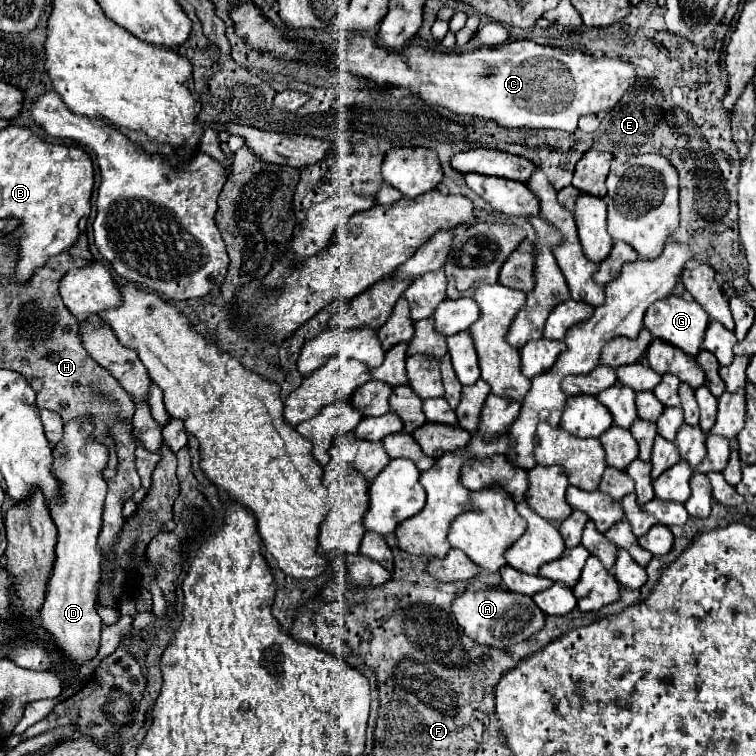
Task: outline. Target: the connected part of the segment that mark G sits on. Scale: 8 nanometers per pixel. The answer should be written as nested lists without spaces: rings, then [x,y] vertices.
[[[670,295],[666,299],[660,299],[658,303],[654,303],[646,311],[644,327],[650,329],[652,337],[658,337],[658,339],[682,349],[686,355],[696,357],[700,347],[702,347],[702,341],[704,341],[704,333],[706,333],[706,327],[708,327],[708,315],[706,315],[706,311],[702,309],[700,303],[688,301],[684,297]]]

